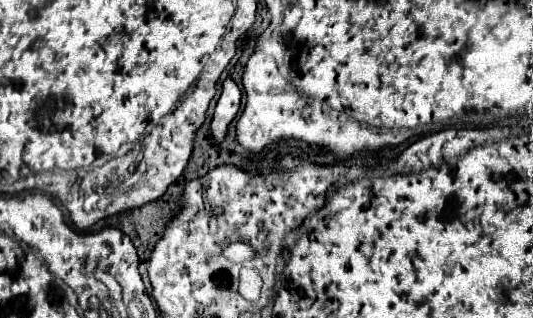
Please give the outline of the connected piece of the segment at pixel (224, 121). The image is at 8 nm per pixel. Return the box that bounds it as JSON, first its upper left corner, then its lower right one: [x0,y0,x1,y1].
[211,77,241,143]

